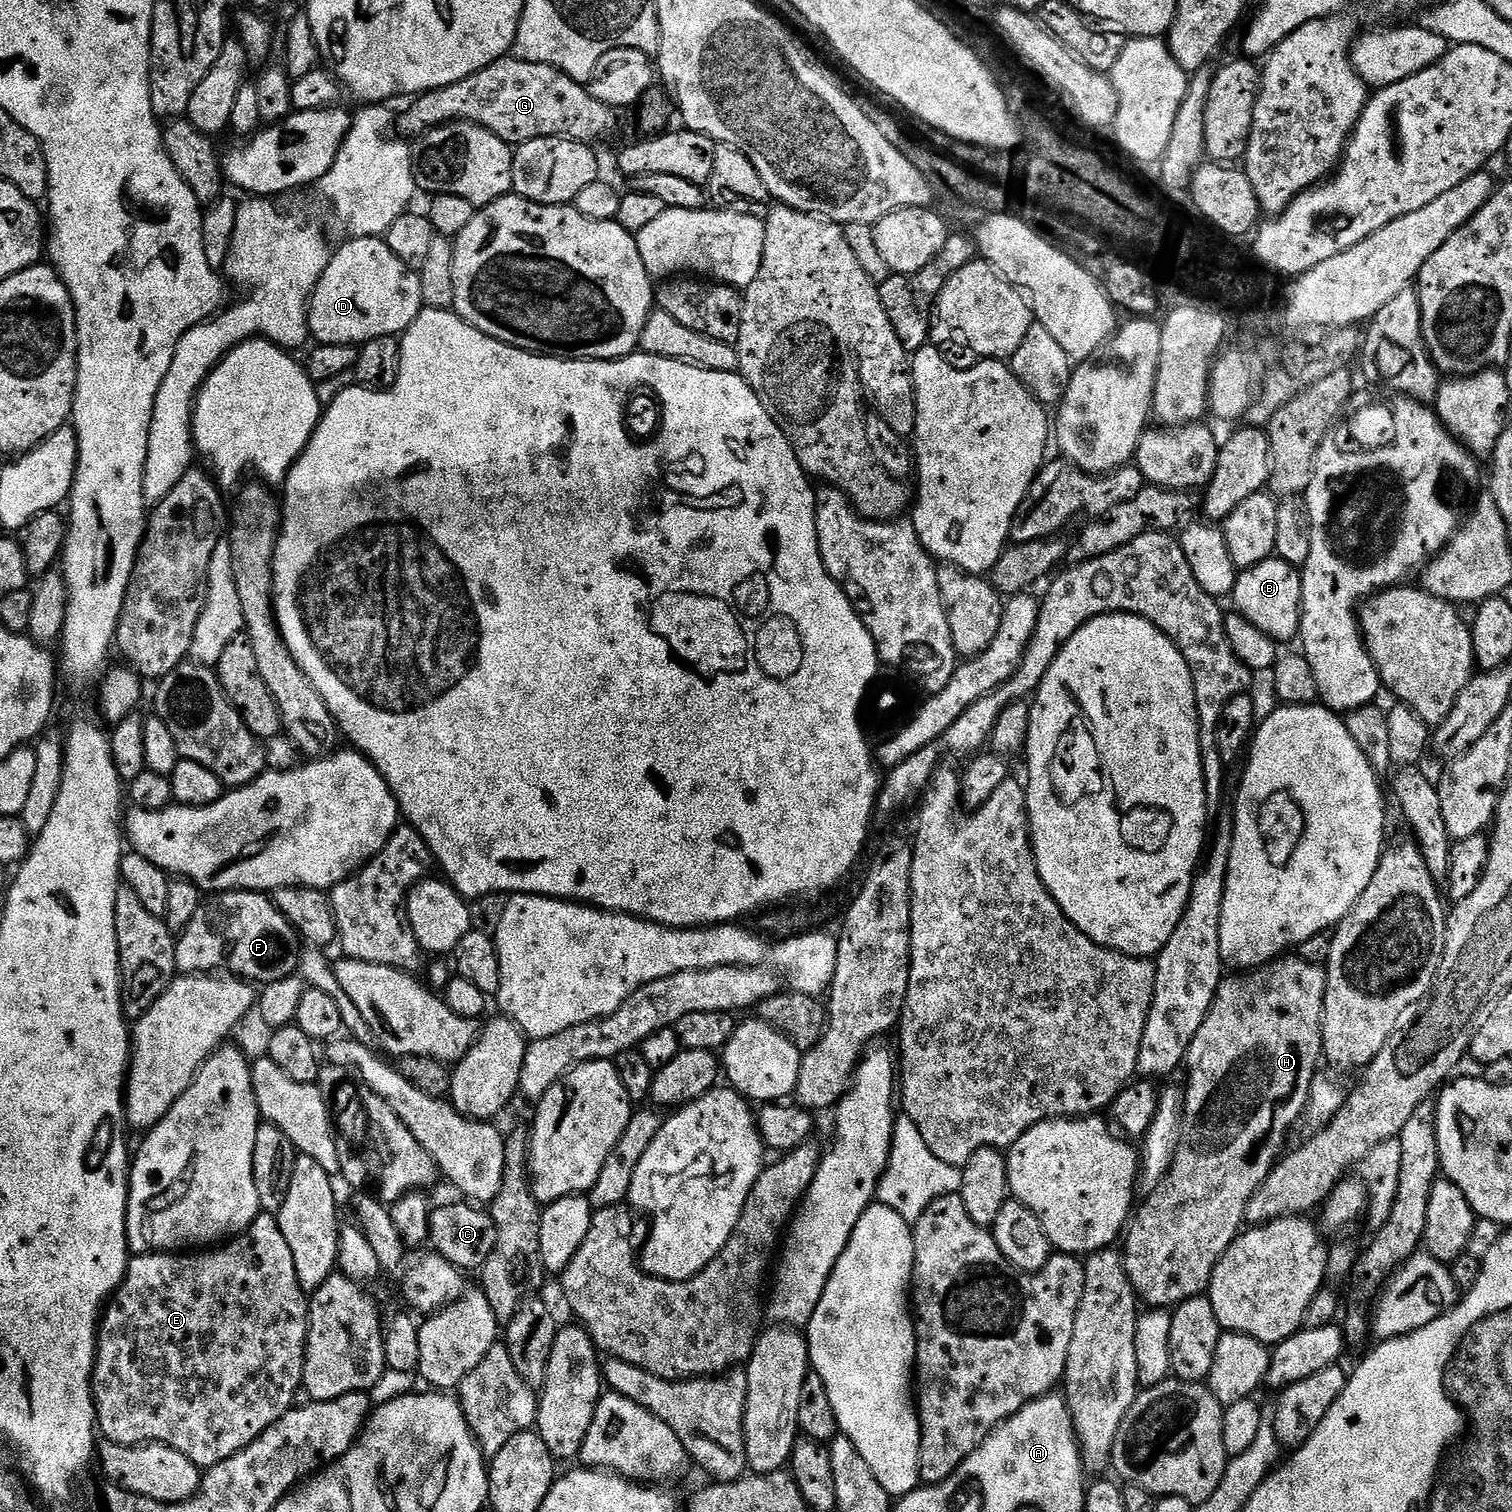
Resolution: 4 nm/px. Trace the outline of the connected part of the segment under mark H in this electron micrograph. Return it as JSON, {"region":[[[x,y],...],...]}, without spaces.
{"region":[[[1277,958],[1270,964],[1264,964],[1261,968],[1240,970],[1232,974],[1236,976],[1225,975],[1220,981],[1216,997],[1202,1022],[1202,1026],[1198,1026],[1198,1034],[1194,1034],[1194,1042],[1190,1042],[1186,1057],[1188,1085],[1182,1088],[1182,1119],[1176,1155],[1172,1157],[1172,1165],[1169,1166],[1167,1174],[1158,1182],[1155,1190],[1143,1197],[1145,1199],[1144,1205],[1141,1208],[1139,1205],[1135,1209],[1130,1220],[1130,1227],[1122,1240],[1125,1274],[1128,1275],[1129,1282],[1132,1283],[1137,1297],[1143,1303],[1145,1300],[1145,1305],[1171,1309],[1173,1306],[1181,1304],[1183,1300],[1189,1300],[1192,1296],[1202,1296],[1207,1293],[1212,1275],[1222,1258],[1222,1254],[1226,1254],[1226,1250],[1245,1227],[1246,1206],[1250,1206],[1250,1198],[1254,1198],[1254,1190],[1258,1190],[1258,1186],[1262,1186],[1262,1182],[1268,1177],[1272,1167],[1276,1165],[1277,1160],[1281,1159],[1282,1153],[1285,1151],[1284,1143],[1288,1140],[1288,1131],[1305,1115],[1308,1095],[1312,1092],[1312,1081],[1318,1076],[1316,1067],[1322,1064],[1324,1050],[1322,1046],[1322,1018],[1324,1017],[1324,995],[1326,994],[1328,973],[1325,965],[1311,964],[1299,958],[1288,959]]]}

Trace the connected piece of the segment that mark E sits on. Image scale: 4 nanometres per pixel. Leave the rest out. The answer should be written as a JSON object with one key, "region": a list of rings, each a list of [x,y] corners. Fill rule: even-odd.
{"region":[[[261,1214],[245,1232],[233,1236],[219,1246],[207,1250],[192,1250],[187,1254],[149,1252],[129,1259],[128,1269],[119,1290],[113,1292],[100,1318],[96,1337],[96,1365],[92,1371],[92,1397],[96,1400],[96,1423],[101,1437],[109,1444],[134,1446],[135,1444],[165,1444],[190,1458],[201,1470],[218,1466],[246,1446],[253,1444],[278,1418],[288,1413],[297,1403],[296,1391],[304,1382],[304,1352],[308,1348],[309,1297],[298,1282],[294,1270],[294,1254],[282,1238],[275,1215]]]}

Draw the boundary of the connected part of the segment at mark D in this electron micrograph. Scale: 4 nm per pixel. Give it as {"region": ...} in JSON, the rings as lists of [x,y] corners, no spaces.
{"region":[[[358,236],[345,239],[345,241],[345,244],[341,248],[337,247],[333,251],[330,262],[322,274],[322,278],[318,278],[316,289],[312,292],[312,299],[308,302],[308,330],[311,339],[316,344],[355,344],[359,346],[370,342],[374,338],[382,338],[383,336],[399,337],[418,318],[418,314],[425,307],[425,302],[422,298],[422,282],[420,281],[419,271],[413,265],[402,262],[402,258],[398,258],[398,254],[394,254],[394,250],[390,250],[388,243],[379,236]]]}

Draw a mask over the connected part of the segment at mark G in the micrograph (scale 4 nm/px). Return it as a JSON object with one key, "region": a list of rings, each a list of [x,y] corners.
{"region":[[[515,58],[496,60],[490,66],[470,74],[470,78],[462,78],[462,82],[454,82],[436,92],[425,92],[413,99],[412,104],[401,116],[398,116],[398,132],[404,138],[419,138],[441,128],[444,124],[463,122],[477,124],[490,134],[502,138],[509,146],[525,144],[534,138],[550,138],[565,136],[568,140],[597,142],[603,136],[612,136],[616,132],[617,109],[606,106],[594,98],[585,85],[570,78],[560,68],[538,62],[526,62]]]}

